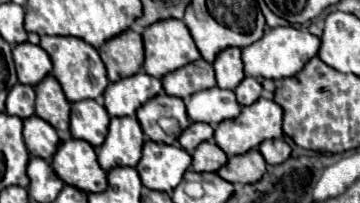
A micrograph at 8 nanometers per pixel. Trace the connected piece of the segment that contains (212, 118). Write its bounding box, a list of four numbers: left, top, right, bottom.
[184,86,240,128]

